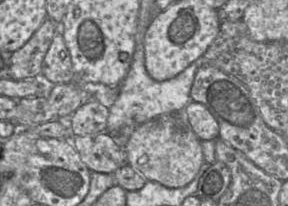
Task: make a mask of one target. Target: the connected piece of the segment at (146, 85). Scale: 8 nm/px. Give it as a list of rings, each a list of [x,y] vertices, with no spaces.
[[[139,26],[138,45],[136,45],[132,62],[127,76],[118,89],[118,97],[109,108],[107,121],[108,132],[117,142],[125,140],[125,144],[134,130],[143,123],[168,113],[183,112],[187,104],[191,101],[190,92],[200,61],[190,64],[184,71],[176,77],[158,82],[151,78],[145,67],[144,36],[147,28]]]

